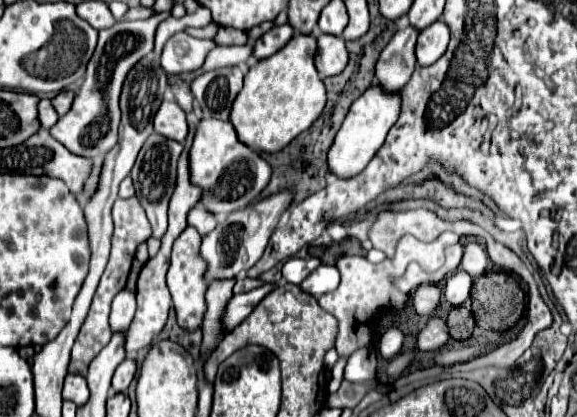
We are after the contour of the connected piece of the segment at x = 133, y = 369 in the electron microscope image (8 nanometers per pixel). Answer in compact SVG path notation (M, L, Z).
M125 359L113 375L113 383L111 383L113 391L127 391L135 373L137 373L137 361L135 359Z

